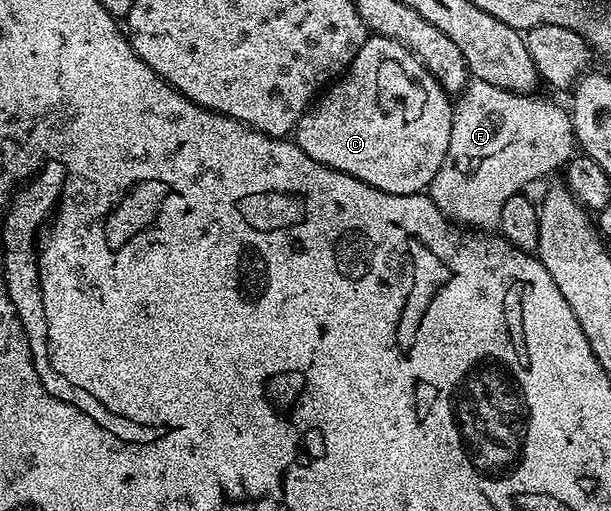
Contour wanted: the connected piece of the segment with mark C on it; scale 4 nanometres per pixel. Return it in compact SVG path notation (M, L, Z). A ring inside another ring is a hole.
M369 34L364 40L362 49L354 57L347 71L335 80L331 89L325 90L305 111L304 116L298 121L294 132L294 142L306 153L306 157L314 157L322 165L326 165L335 171L346 173L374 189L382 189L382 193L398 193L399 195L418 195L427 192L431 188L434 177L450 149L450 133L452 132L453 100L448 92L442 89L440 82L429 73L428 68L409 51L406 45L402 45L397 39L391 39L385 35Z

